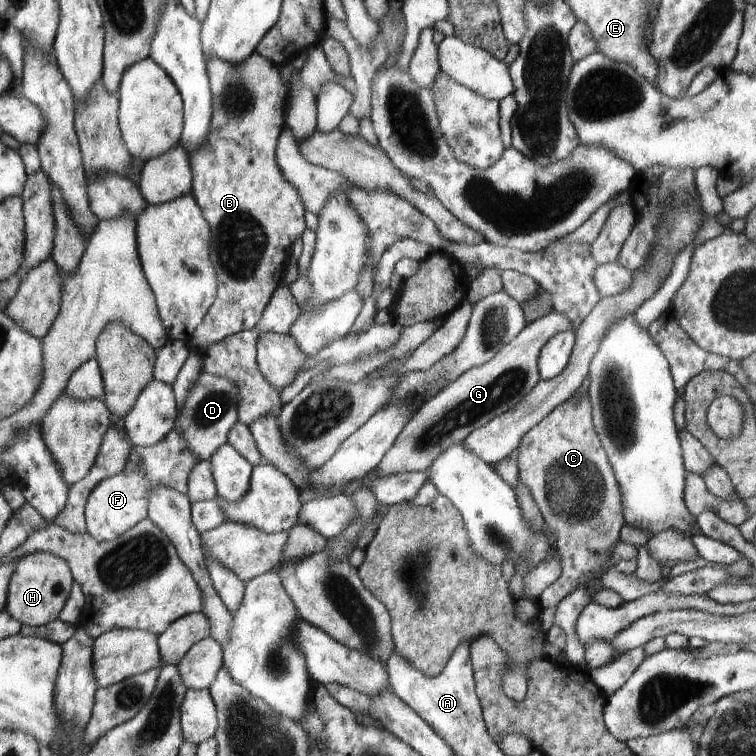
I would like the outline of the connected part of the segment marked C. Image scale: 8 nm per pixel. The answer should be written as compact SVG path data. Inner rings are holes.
M588 395L580 400L566 401L557 406L542 422L522 436L517 461L518 480L530 490L530 496L543 516L545 525L556 532L556 548L562 560L562 574L538 597L541 610L558 606L568 594L574 592L592 572L602 572L608 567L599 567L610 556L618 544L620 530L625 525L622 520L620 489L608 456L600 444L600 438L592 422L592 406Z

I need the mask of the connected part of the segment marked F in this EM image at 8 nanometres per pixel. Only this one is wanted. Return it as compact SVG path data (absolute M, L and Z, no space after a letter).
M172 429L167 438L154 446L133 446L126 466L117 475L102 480L88 495L84 516L87 532L98 542L108 542L130 530L147 517L149 490L156 486L166 486L182 494L192 468L198 464L196 456L186 448L182 432Z

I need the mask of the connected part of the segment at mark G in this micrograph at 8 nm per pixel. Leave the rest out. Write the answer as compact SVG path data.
M552 311L550 314L536 319L531 323L527 323L525 327L512 339L506 346L502 346L498 352L488 362L475 366L461 373L456 380L453 380L445 386L443 390L439 390L429 399L424 401L414 416L410 418L410 422L402 428L400 436L396 436L394 444L390 446L390 450L386 452L384 458L380 460L380 464L373 470L368 470L365 475L370 472L380 474L380 476L390 476L390 474L406 473L406 472L427 472L432 466L432 462L446 452L446 448L462 444L470 432L486 426L490 420L511 411L514 406L522 402L524 396L528 396L533 392L534 386L541 380L538 374L538 358L540 352L544 348L544 344L550 342L550 338L554 338L558 332L571 332L572 324L568 316L562 316L557 312Z

